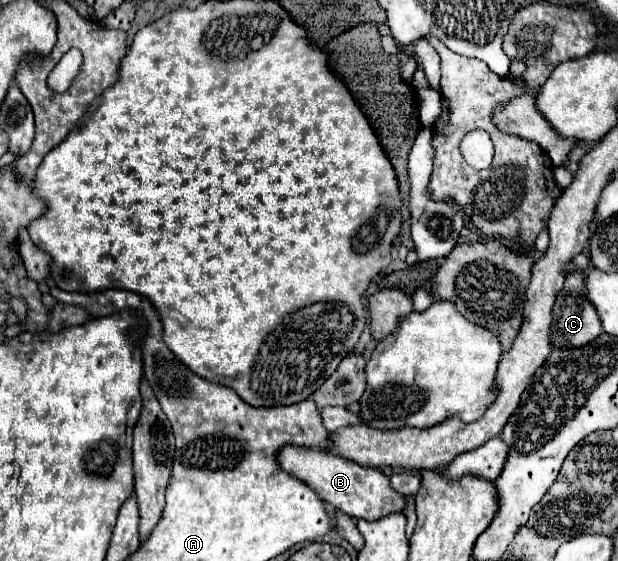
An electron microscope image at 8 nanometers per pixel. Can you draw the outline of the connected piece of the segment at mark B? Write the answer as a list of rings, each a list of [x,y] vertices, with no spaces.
[[[285,445],[277,457],[279,457],[279,465],[287,473],[293,473],[297,479],[305,481],[309,487],[317,491],[317,495],[323,501],[331,503],[337,511],[343,511],[349,517],[375,521],[391,513],[403,513],[403,509],[407,507],[405,495],[397,493],[391,487],[389,477],[383,475],[377,467],[363,467],[351,459],[333,455],[329,451],[291,447],[291,445]]]

